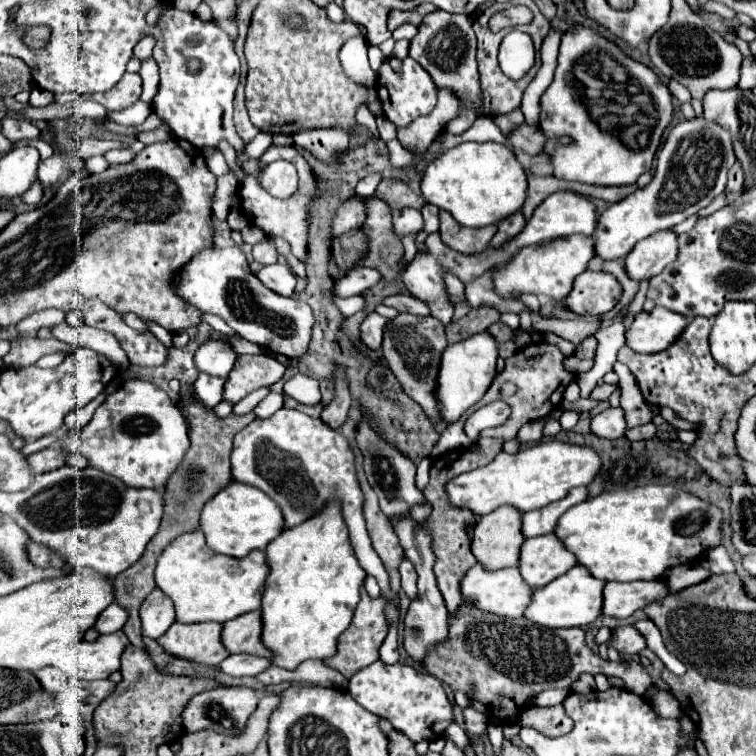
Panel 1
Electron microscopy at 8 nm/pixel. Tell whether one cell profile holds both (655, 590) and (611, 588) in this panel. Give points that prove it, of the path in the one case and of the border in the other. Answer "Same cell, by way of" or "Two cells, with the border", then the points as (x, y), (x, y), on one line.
Same cell, by way of (622, 596)

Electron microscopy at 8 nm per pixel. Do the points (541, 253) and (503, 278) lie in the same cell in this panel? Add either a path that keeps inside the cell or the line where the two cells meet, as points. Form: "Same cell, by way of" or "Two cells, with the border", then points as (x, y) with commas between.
Same cell, by way of (525, 278)

